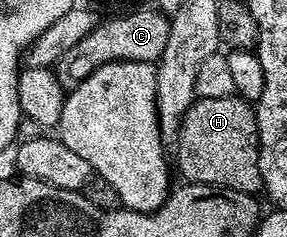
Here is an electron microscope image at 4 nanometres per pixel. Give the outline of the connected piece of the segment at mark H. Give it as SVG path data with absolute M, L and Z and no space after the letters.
M233 94L226 98L197 98L192 101L190 110L186 110L186 114L180 123L180 132L176 136L174 145L176 151L176 160L174 156L174 164L180 167L180 172L185 181L194 184L212 184L215 188L229 188L230 190L238 190L239 192L247 192L256 194L261 191L264 179L260 173L260 139L258 138L258 126L256 125L256 110L249 101L241 100L239 96Z

